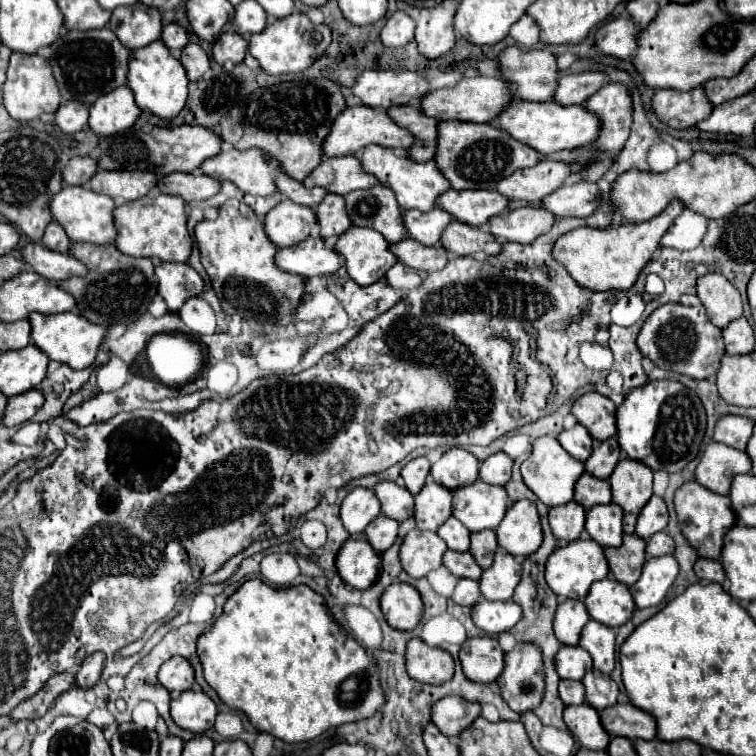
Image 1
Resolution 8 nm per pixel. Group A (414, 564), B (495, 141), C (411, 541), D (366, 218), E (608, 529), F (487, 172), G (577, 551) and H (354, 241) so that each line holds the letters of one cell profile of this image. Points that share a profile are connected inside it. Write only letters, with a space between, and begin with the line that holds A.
A C
B F
D
E
G
H

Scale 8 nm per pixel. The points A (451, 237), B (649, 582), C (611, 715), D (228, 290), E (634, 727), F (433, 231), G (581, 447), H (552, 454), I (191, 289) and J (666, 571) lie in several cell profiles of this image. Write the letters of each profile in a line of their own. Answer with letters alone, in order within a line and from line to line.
A
B J
C E
D
F
G
H
I

